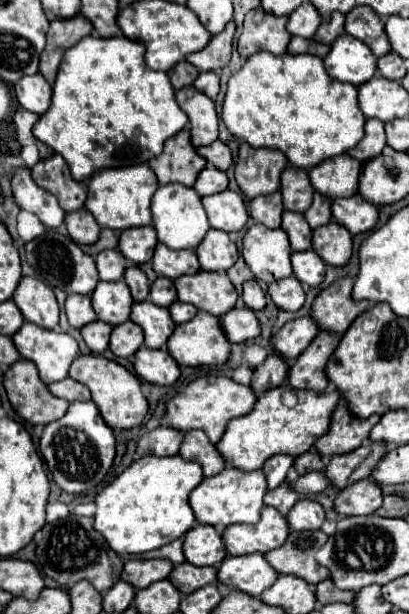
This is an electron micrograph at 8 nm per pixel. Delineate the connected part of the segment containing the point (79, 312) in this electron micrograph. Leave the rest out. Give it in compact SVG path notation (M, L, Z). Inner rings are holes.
M68 295L64 309L66 309L68 323L76 329L96 321L96 313L92 309L92 301L88 295Z

